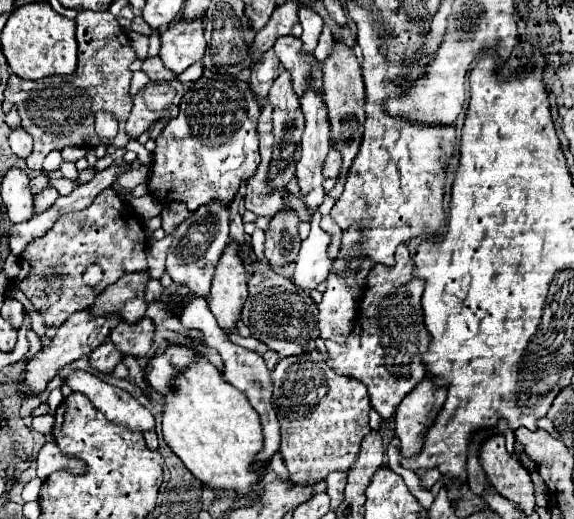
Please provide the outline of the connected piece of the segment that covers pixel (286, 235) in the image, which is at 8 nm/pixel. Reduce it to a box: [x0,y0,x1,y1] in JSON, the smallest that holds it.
[264,211,300,267]

